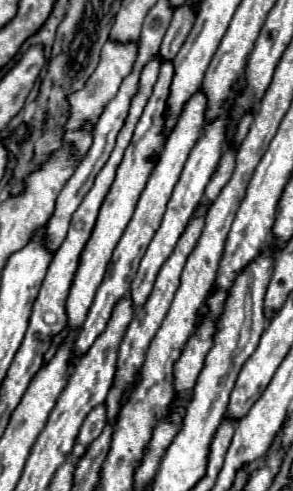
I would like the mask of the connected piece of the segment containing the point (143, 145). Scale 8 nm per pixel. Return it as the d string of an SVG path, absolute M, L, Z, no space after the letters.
M165 60L161 64L161 72L159 72L159 80L153 88L153 94L151 94L151 100L147 102L147 108L143 110L143 116L135 128L135 140L131 140L131 148L127 148L125 156L123 156L123 162L119 166L119 172L115 176L115 184L111 186L111 192L107 194L107 200L103 200L103 208L99 210L99 220L95 224L95 232L91 234L91 240L87 242L87 248L83 250L83 260L79 262L79 272L75 274L75 284L71 284L71 296L67 298L67 316L69 316L69 322L67 322L67 328L55 336L49 352L45 354L45 362L55 354L55 348L57 344L63 340L63 336L67 334L69 328L79 328L83 324L83 320L87 318L87 312L93 304L93 298L95 298L95 292L103 280L103 274L107 270L107 264L111 260L111 254L115 250L115 244L119 242L119 238L123 236L131 216L133 216L133 210L135 210L135 204L153 172L153 168L157 166L157 160L159 160L159 154L167 142L167 136L165 136L165 112L167 112L167 98L169 98L169 88L171 88L171 82L173 82L173 74L175 74L175 68L173 68L173 60Z

